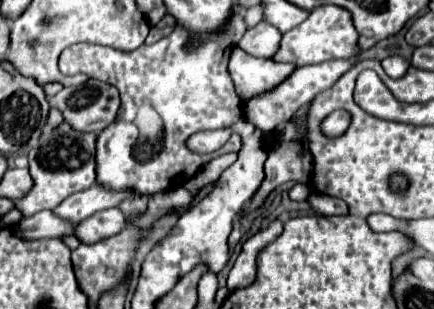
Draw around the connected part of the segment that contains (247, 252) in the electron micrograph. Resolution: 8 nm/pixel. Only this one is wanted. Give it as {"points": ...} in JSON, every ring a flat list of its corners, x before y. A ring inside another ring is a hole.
{"points":[[275,220,265,228,259,230,255,236,251,236,249,240,245,240,239,258,235,260,229,276,227,276,227,288,239,290,249,286,251,282,255,282,257,276,257,256,259,252,271,244,283,231,283,223,280,220]]}

